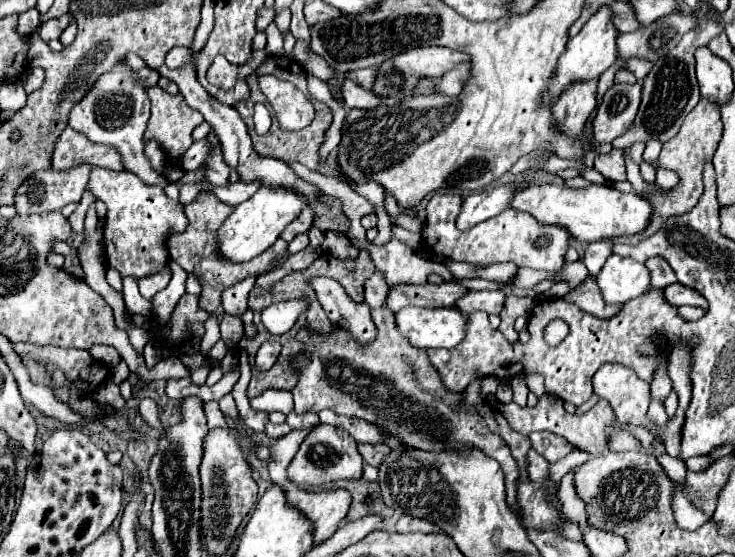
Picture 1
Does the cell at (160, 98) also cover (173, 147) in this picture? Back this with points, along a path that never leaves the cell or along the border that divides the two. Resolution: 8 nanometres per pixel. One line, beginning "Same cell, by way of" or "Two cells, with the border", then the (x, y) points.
Same cell, by way of (171, 142)

